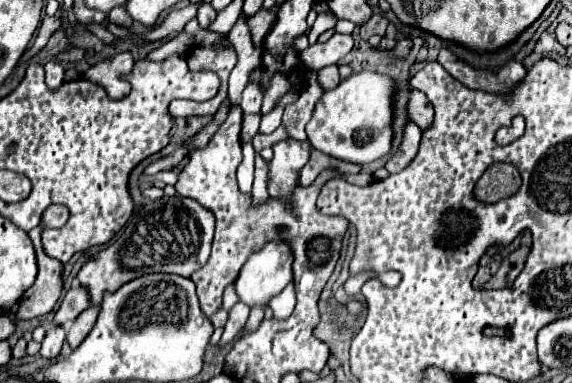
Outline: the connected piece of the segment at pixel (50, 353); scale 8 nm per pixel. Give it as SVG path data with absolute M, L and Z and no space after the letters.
M51 327L41 343L41 357L49 361L57 361L61 347L65 341L65 329L63 327Z

